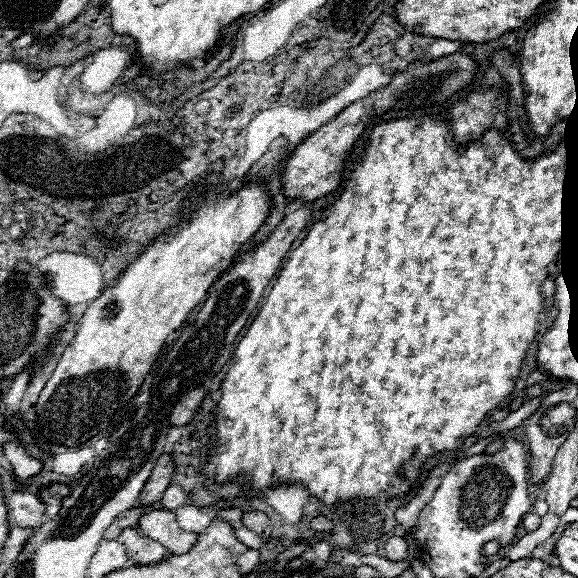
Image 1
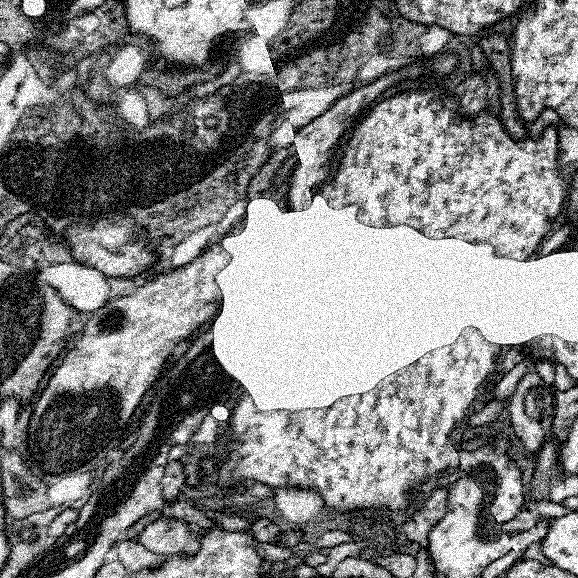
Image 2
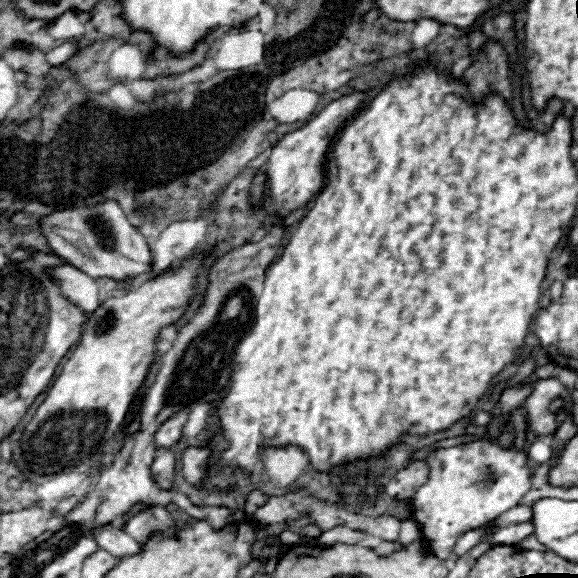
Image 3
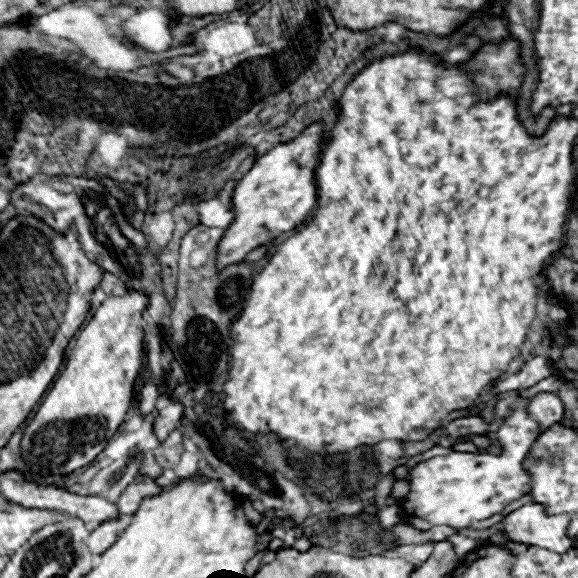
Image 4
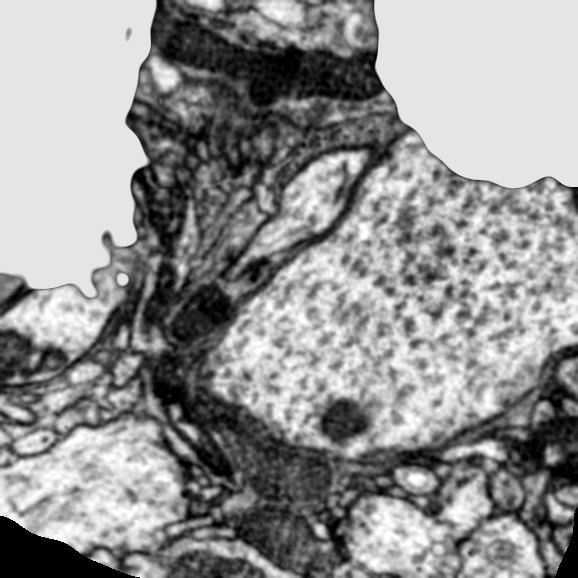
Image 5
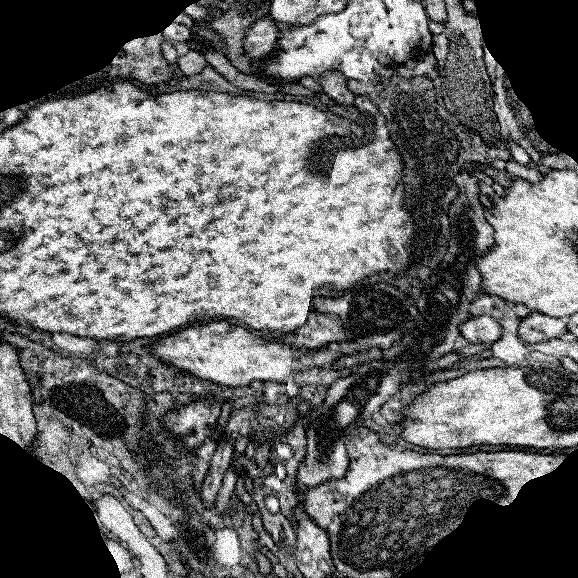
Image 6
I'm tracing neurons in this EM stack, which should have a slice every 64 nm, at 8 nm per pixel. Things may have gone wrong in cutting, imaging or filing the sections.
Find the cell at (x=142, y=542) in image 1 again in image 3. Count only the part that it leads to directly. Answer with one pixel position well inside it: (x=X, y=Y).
(x=117, y=541)

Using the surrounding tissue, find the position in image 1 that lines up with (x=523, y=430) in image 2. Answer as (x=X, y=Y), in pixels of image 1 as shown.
(x=536, y=442)

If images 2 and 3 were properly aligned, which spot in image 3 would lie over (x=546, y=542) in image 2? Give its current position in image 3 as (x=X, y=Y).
(x=548, y=530)

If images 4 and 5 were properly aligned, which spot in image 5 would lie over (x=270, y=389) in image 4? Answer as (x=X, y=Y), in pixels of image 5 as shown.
(x=248, y=374)

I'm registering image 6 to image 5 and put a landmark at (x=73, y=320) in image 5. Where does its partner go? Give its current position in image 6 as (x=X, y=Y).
(x=486, y=397)

